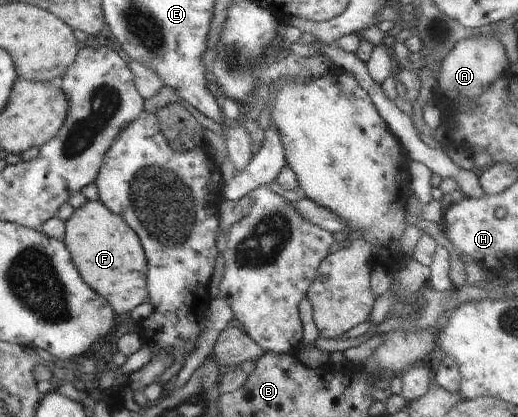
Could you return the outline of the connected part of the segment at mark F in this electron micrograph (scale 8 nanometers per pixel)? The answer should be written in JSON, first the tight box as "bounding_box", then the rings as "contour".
{"bounding_box":[63,200,148,318],"contour":[[[87,200],[85,205],[76,208],[72,216],[65,221],[65,236],[63,239],[68,248],[76,269],[82,279],[101,295],[113,309],[116,318],[128,316],[137,305],[147,301],[147,269],[148,262],[136,232],[115,213],[112,213],[100,200]]]}

